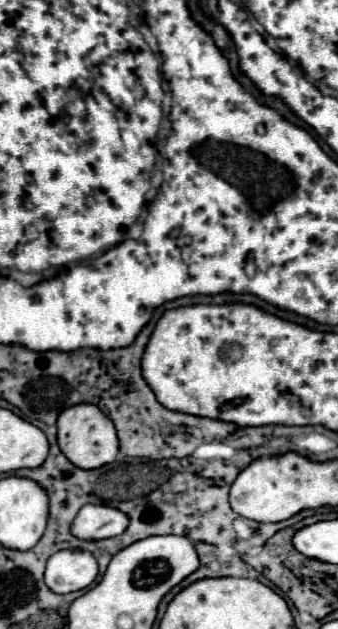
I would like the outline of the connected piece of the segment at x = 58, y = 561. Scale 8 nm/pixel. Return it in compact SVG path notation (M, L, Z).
M61 550L47 560L45 584L55 594L87 588L97 578L97 560L85 550Z

